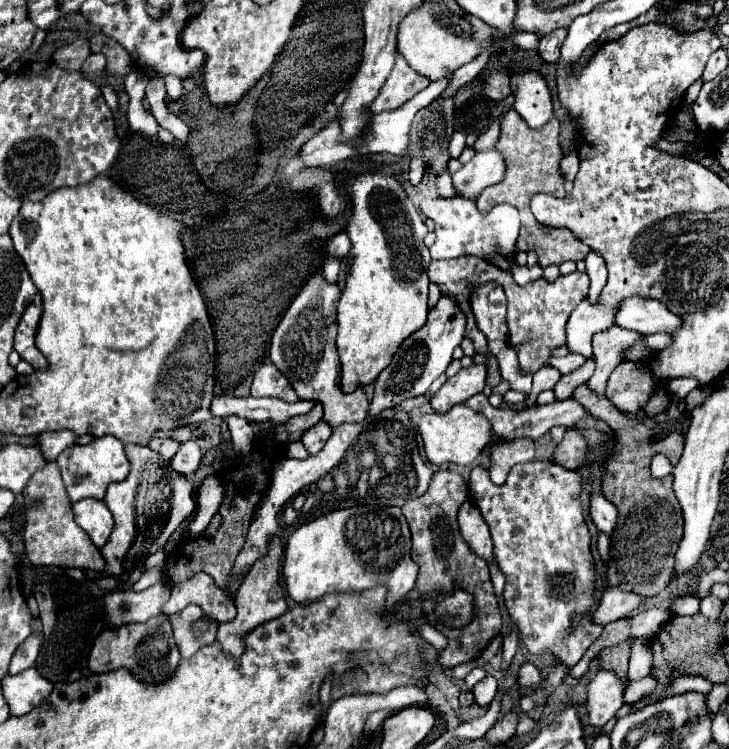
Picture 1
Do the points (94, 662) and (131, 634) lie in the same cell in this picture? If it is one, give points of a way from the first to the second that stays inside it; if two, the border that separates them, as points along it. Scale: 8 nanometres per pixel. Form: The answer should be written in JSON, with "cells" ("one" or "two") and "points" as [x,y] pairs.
{"cells":"one","points":[[106,667],[128,652]]}

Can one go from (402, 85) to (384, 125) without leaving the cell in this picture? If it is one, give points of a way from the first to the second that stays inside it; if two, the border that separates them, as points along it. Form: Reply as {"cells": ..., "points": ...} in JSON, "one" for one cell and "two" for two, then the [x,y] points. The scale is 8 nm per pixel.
{"cells":"two","points":[[378,114],[398,109],[404,103],[411,101],[412,97],[415,97],[422,89],[429,85],[429,82]]}

